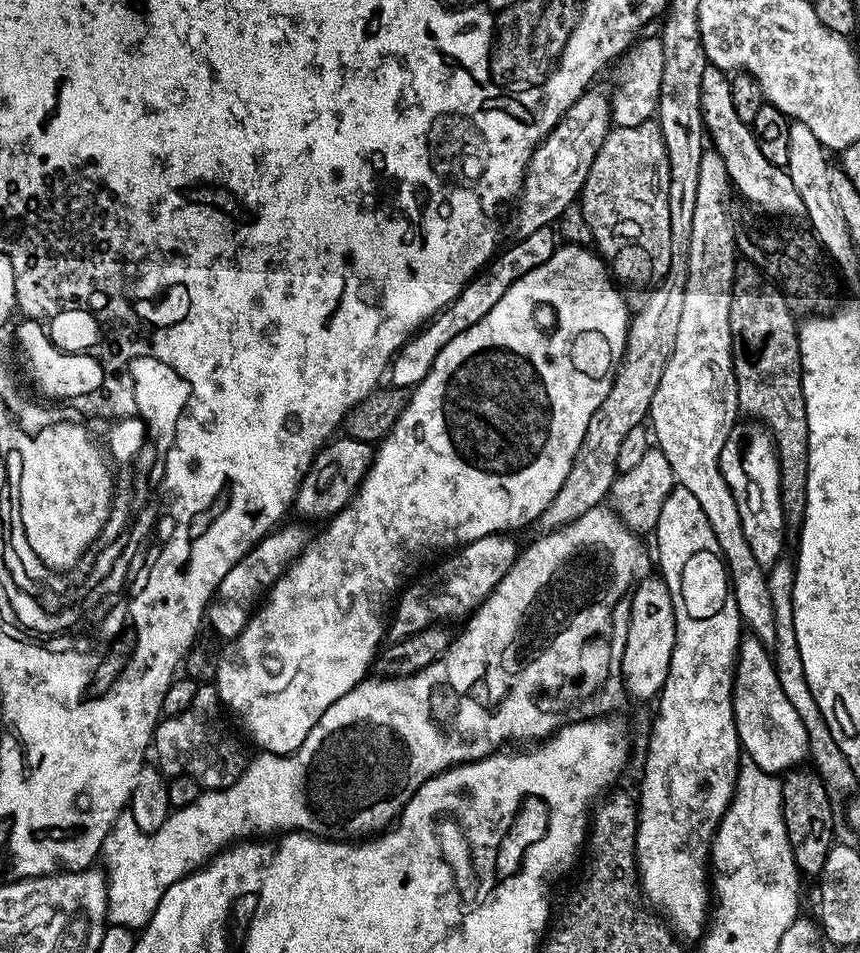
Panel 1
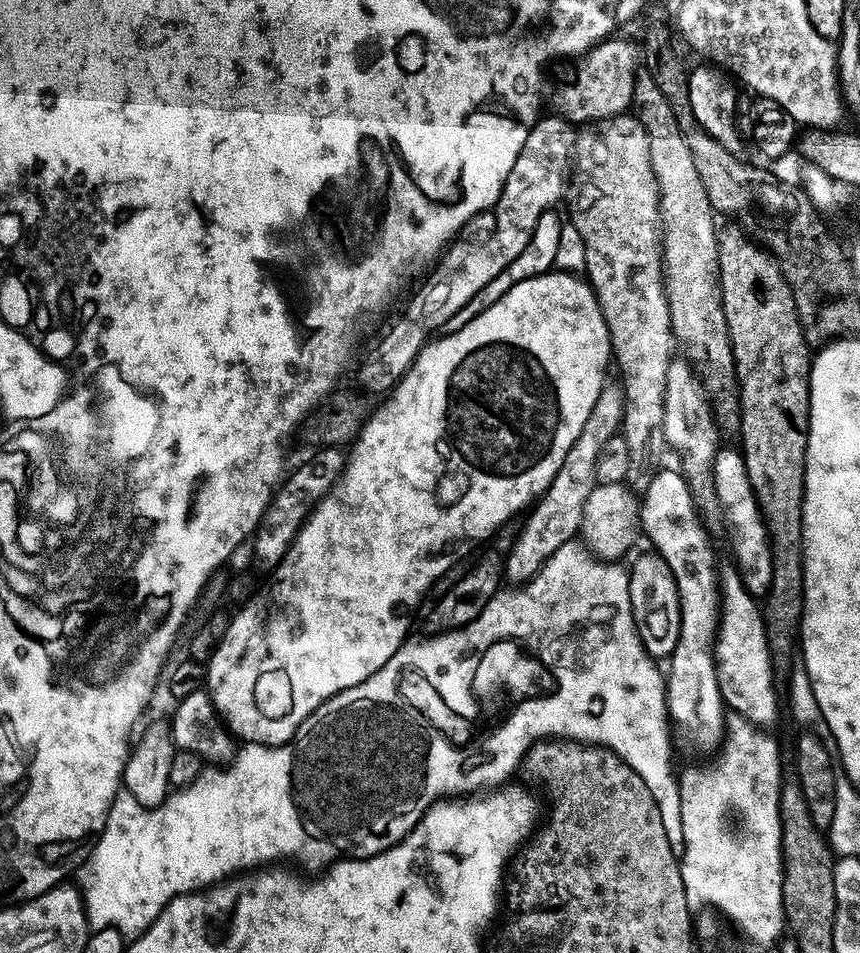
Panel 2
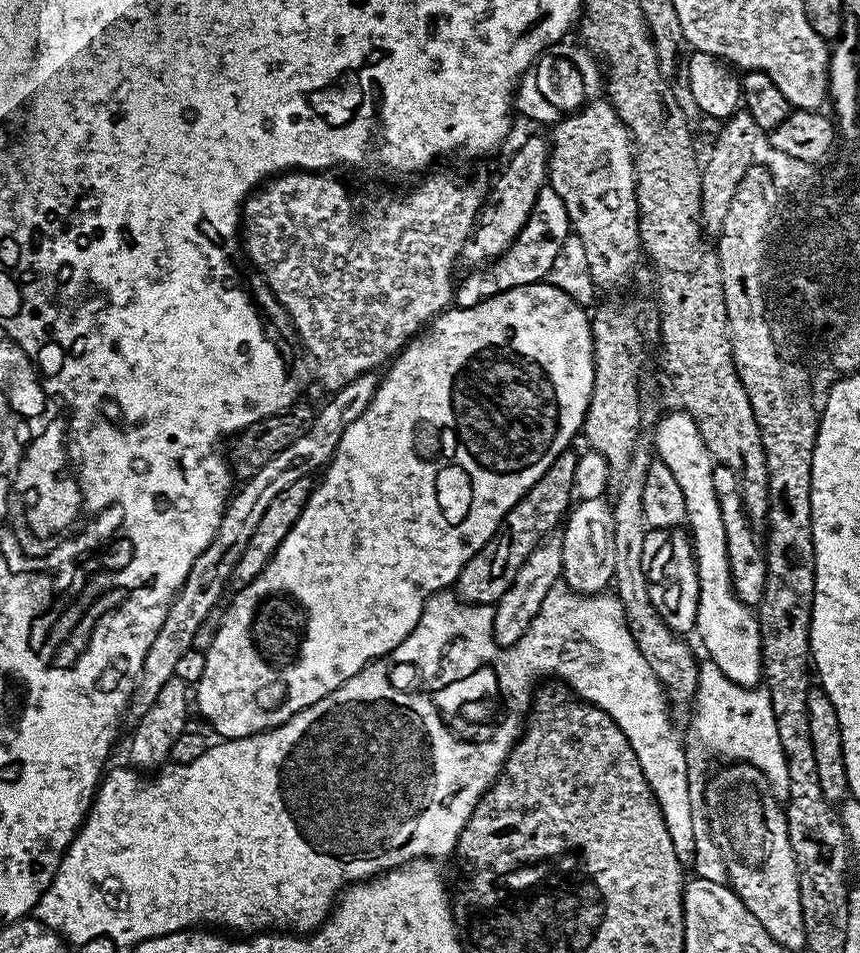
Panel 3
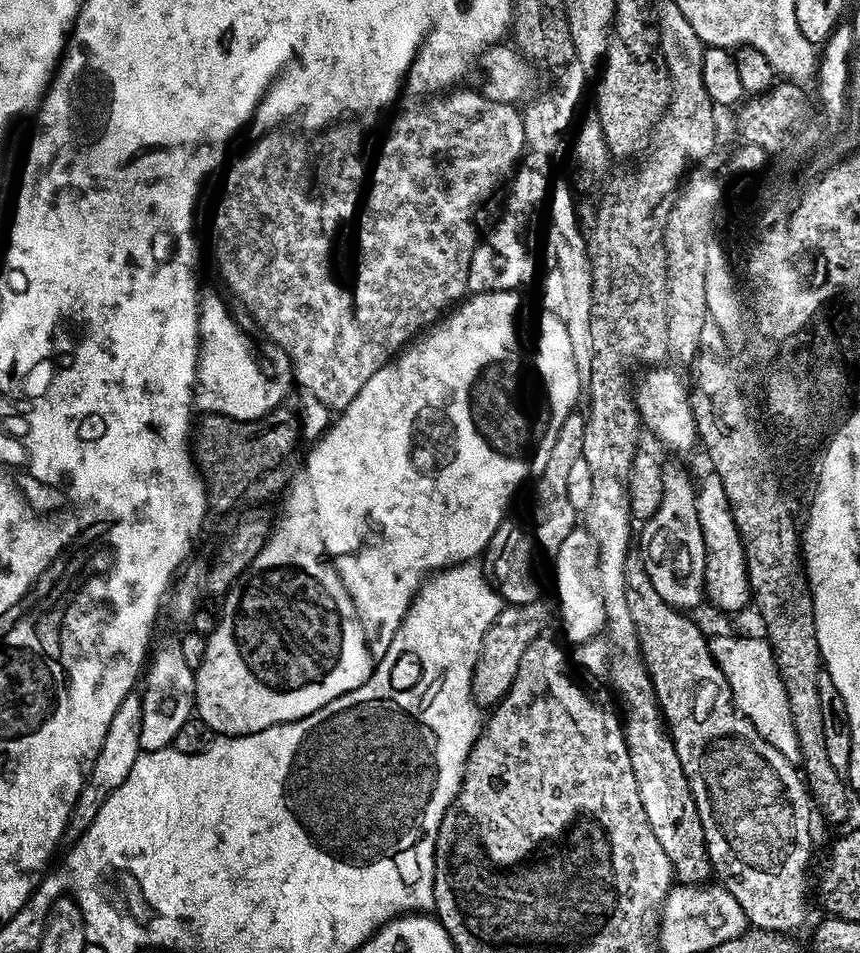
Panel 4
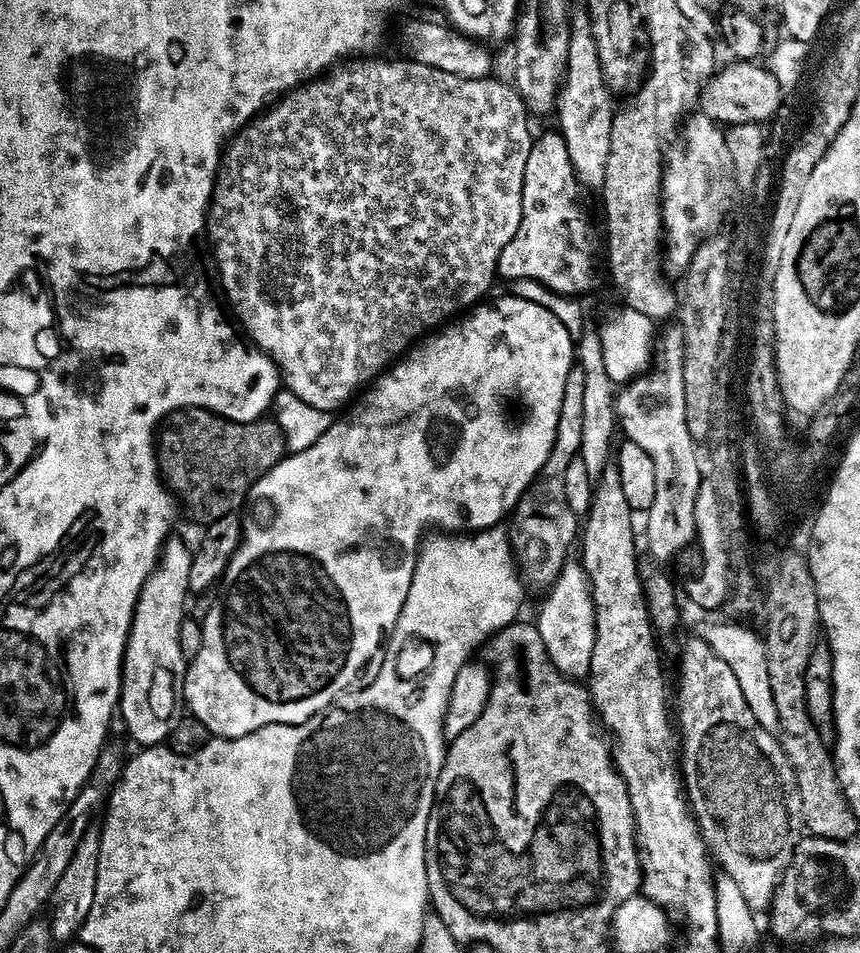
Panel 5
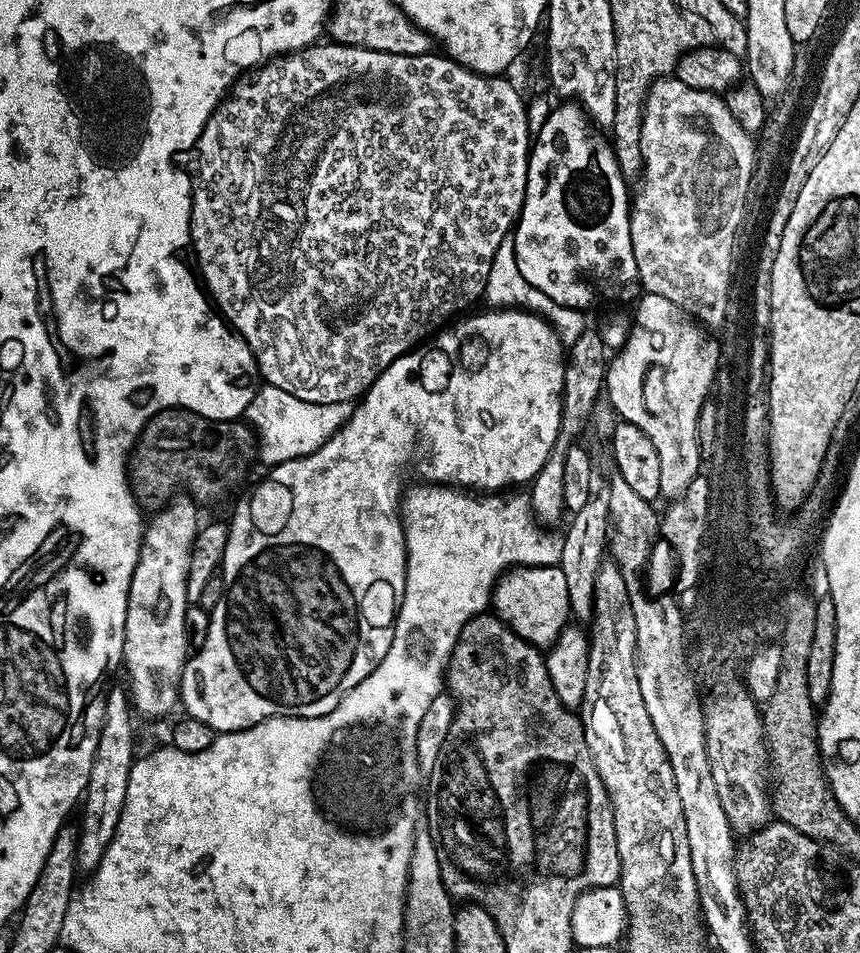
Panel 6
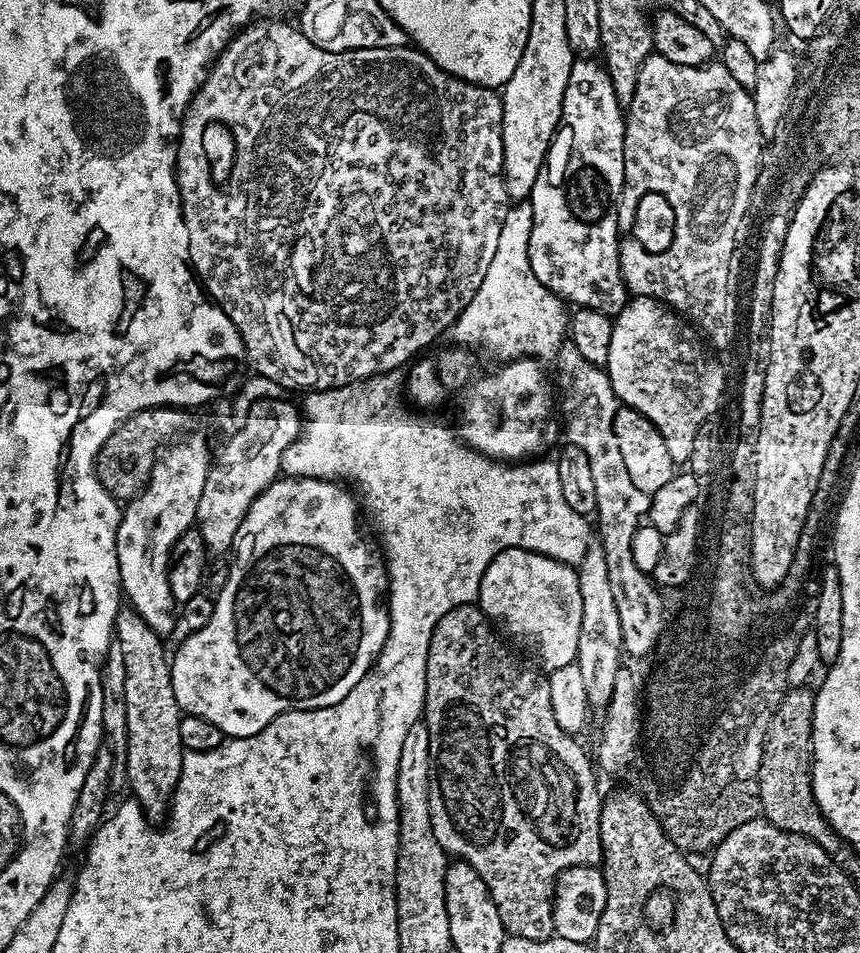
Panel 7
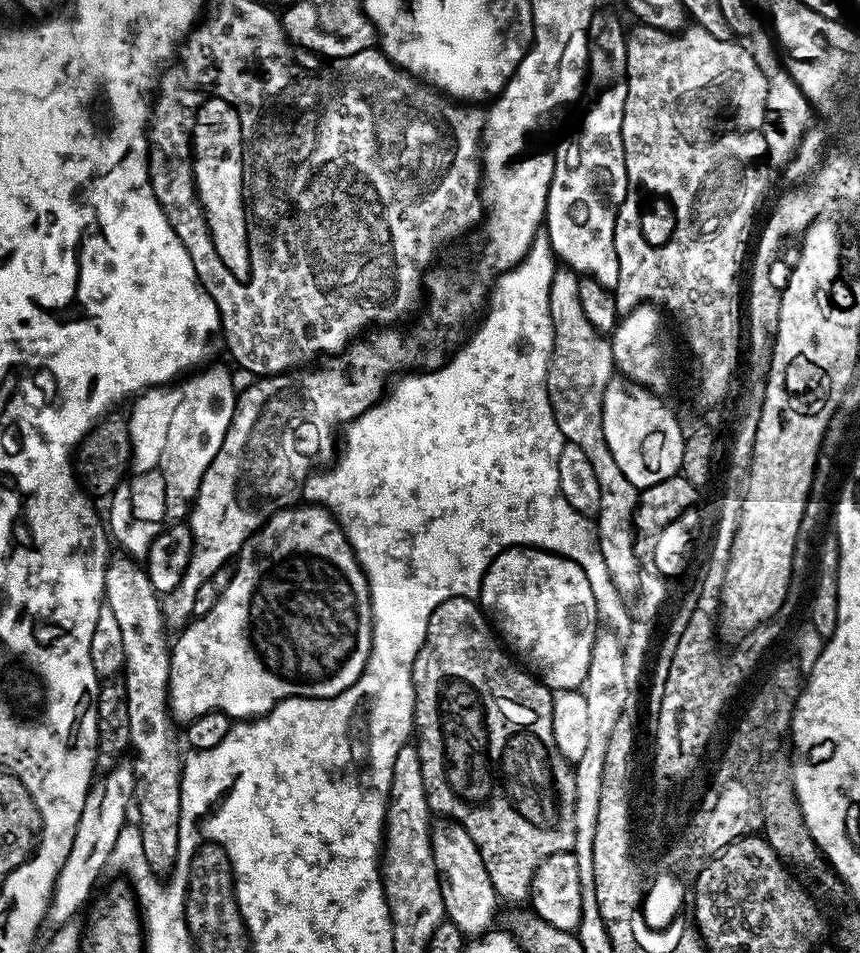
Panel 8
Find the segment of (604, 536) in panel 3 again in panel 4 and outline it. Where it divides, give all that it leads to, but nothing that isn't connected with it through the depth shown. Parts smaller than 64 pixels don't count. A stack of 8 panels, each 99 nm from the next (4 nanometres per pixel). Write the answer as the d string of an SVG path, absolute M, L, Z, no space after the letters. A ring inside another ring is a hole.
M577 526L570 530L570 534L566 534L562 546L558 546L554 564L556 564L556 604L560 607L560 624L564 627L565 638L572 640L571 642L580 642L589 635L587 632L602 632L606 621L602 602L602 574L598 570L598 546L587 527Z

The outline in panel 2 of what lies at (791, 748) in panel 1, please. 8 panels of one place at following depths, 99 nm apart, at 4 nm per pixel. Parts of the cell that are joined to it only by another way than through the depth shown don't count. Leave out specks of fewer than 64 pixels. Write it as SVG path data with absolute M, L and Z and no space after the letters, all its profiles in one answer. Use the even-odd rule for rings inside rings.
M721 563L718 571L720 573L720 627L716 630L714 655L720 694L724 698L725 705L733 713L743 716L744 719L761 729L768 730L780 716L780 700L776 697L776 684L772 681L774 657L771 648L768 647L768 630L764 623L762 608L757 597L751 596L749 592L745 591L735 563Z

